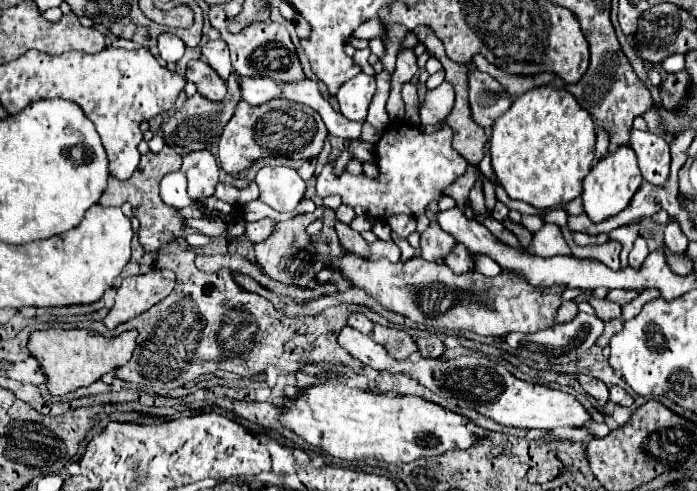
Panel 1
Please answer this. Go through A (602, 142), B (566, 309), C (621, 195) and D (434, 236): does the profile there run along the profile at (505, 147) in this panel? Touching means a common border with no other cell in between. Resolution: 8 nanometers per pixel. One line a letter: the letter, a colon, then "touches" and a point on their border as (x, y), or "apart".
A: touches (595, 143)
B: apart
C: touches (584, 176)
D: apart

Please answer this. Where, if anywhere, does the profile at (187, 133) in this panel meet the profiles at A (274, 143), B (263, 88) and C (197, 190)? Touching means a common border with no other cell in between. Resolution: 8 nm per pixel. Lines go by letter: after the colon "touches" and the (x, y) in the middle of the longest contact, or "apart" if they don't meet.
A: touches (227, 123)
B: touches (240, 88)
C: touches (196, 150)

